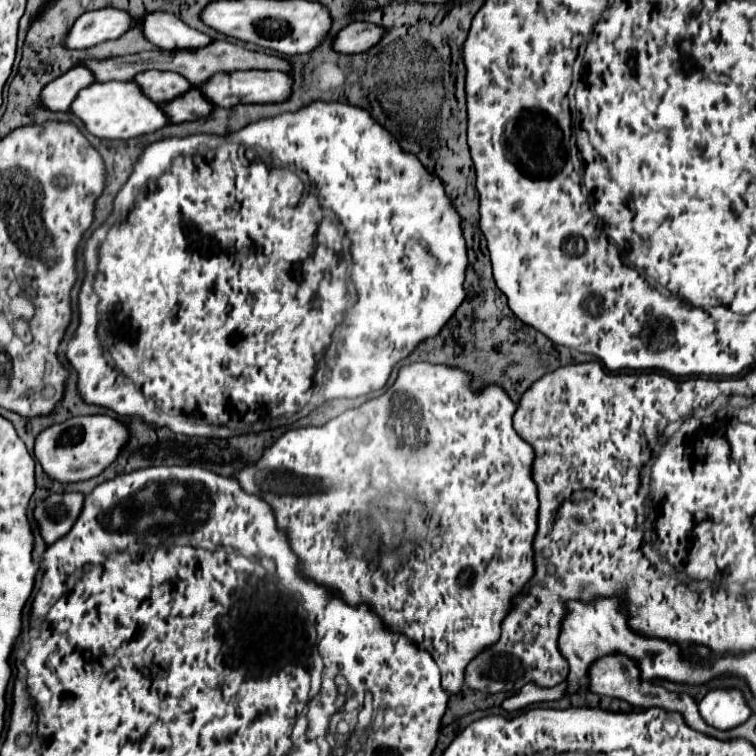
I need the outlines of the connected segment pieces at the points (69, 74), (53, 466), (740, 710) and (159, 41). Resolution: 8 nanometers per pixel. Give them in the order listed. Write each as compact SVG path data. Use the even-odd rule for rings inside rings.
M76 65L72 67L72 71L66 71L64 75L60 75L60 79L54 79L42 89L42 103L52 111L68 111L76 95L82 89L90 87L94 81L96 79L92 71L88 71L88 67Z
M90 415L90 417L72 417L64 423L52 425L42 431L36 439L34 453L42 469L56 481L74 483L100 475L110 463L116 461L122 447L130 439L128 423L110 417L110 415Z
M714 689L698 703L698 707L704 721L720 731L744 723L752 713L744 701L744 695L738 689Z
M160 11L146 15L142 29L146 39L164 51L200 49L214 41L206 33L188 27L184 21L180 21L172 13L160 13Z

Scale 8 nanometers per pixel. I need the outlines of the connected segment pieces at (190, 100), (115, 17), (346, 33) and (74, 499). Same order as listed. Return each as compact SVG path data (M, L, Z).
M190 89L182 97L164 103L164 111L172 123L184 123L184 121L196 121L202 119L204 115L210 115L214 107L212 103L208 103L208 99L204 99L204 95L198 89Z
M98 9L84 13L68 31L64 45L70 49L88 49L98 43L118 39L132 27L134 19L122 9Z
M354 21L334 39L334 49L340 53L364 53L374 47L384 35L384 29L374 23Z
M56 493L40 501L34 509L34 517L38 519L42 539L48 545L62 539L80 517L82 505L84 493Z

